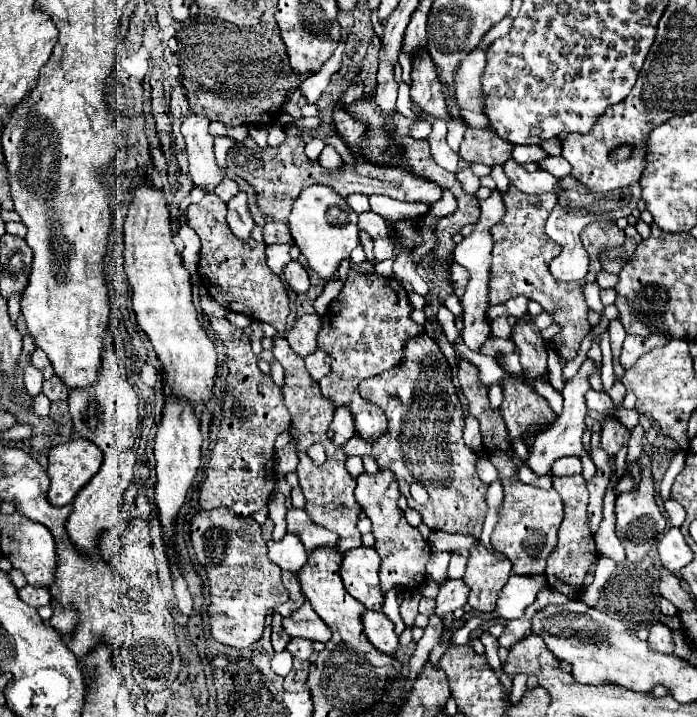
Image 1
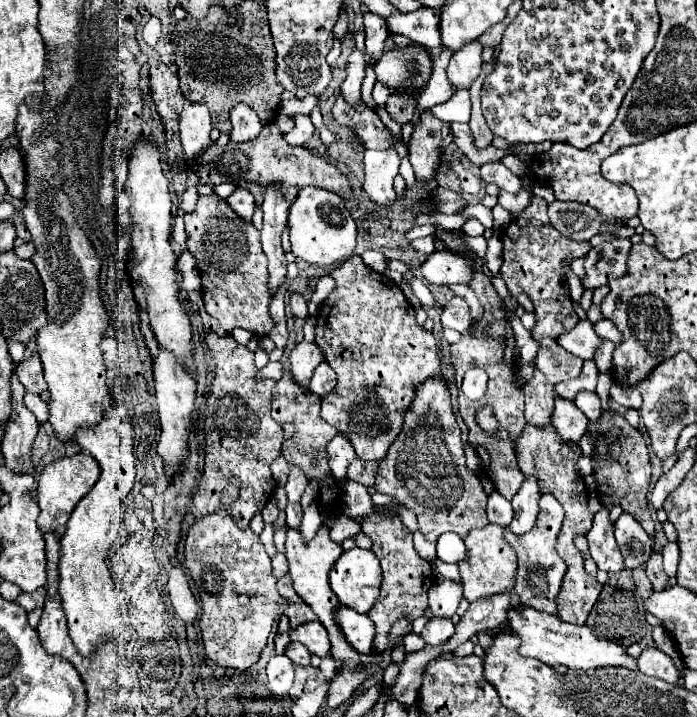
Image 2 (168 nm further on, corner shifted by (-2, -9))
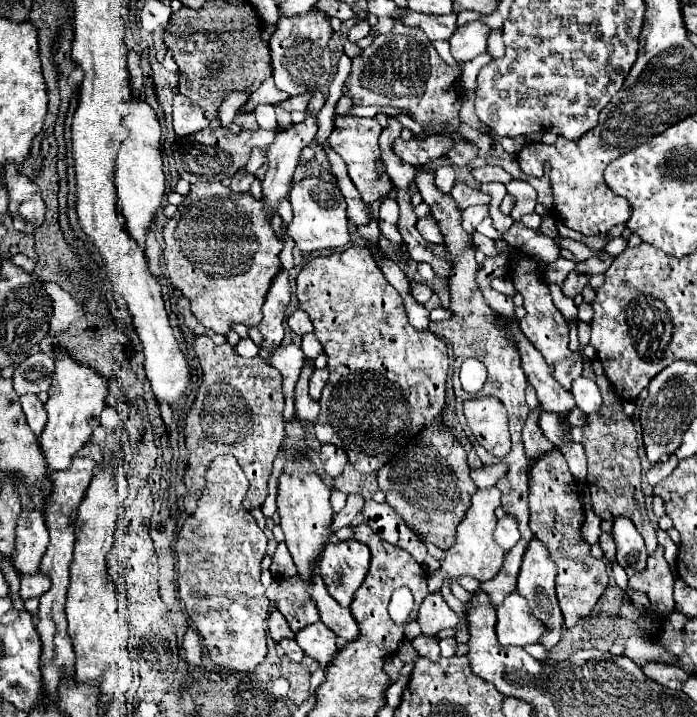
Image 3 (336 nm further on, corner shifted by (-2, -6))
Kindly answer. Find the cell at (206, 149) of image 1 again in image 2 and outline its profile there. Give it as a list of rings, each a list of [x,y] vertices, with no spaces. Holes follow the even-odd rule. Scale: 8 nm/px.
[[[186,104],[180,114],[180,142],[186,160],[192,160],[198,152],[210,146],[210,112],[206,104]]]

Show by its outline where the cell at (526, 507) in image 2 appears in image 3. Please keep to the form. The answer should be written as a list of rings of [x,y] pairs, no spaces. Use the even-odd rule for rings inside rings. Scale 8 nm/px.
[[[506,513],[502,519],[498,519],[498,525],[494,529],[494,539],[502,549],[512,549],[520,541],[520,529],[518,529],[518,519],[512,513]]]

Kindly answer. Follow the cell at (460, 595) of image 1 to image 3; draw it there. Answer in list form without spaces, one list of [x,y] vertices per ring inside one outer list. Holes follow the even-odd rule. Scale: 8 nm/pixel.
[[[418,635],[416,639],[412,639],[412,645],[418,651],[418,655],[428,657],[432,661],[440,659],[440,645],[438,643],[440,643],[438,635]]]

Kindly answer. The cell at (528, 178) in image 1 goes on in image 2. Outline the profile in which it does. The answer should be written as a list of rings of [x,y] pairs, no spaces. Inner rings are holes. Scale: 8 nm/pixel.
[[[494,162],[494,164],[484,164],[480,168],[480,176],[484,182],[492,182],[496,184],[500,190],[506,190],[506,192],[520,192],[522,190],[522,182],[518,176],[514,176],[502,162]]]

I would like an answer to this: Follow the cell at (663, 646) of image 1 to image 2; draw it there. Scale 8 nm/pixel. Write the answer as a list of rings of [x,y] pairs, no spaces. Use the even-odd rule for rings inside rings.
[[[648,646],[642,650],[642,654],[638,656],[638,670],[646,676],[654,676],[654,678],[660,678],[670,684],[680,682],[680,672],[674,666],[672,658],[654,646]]]

